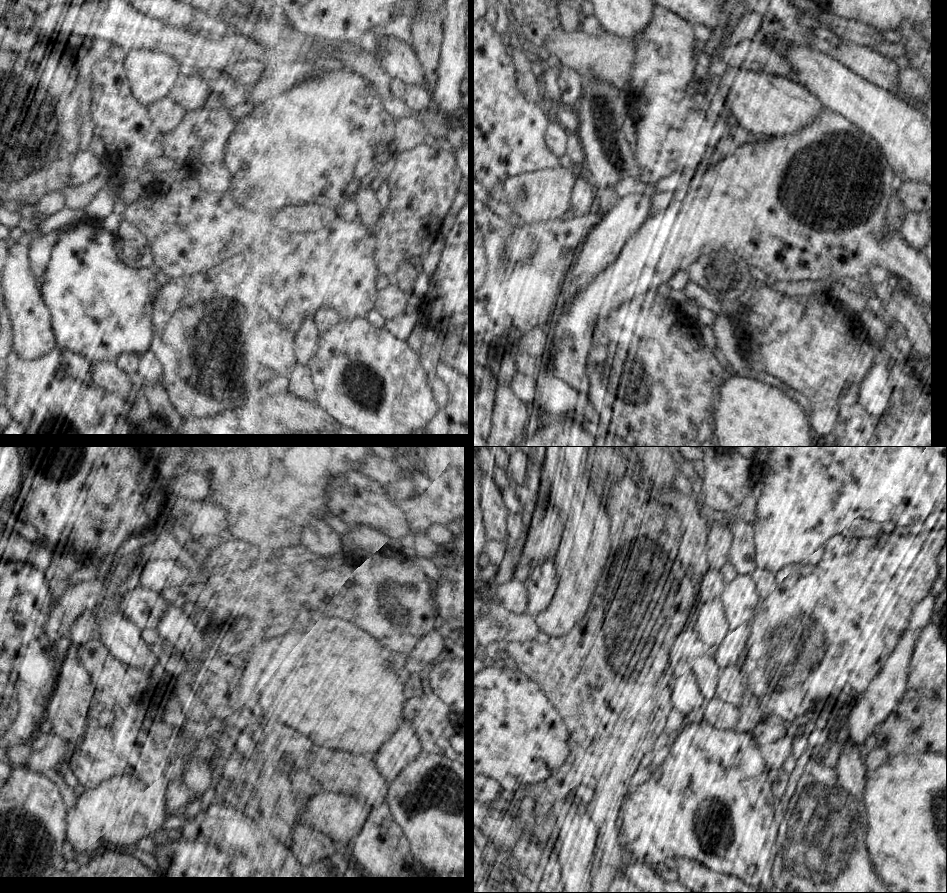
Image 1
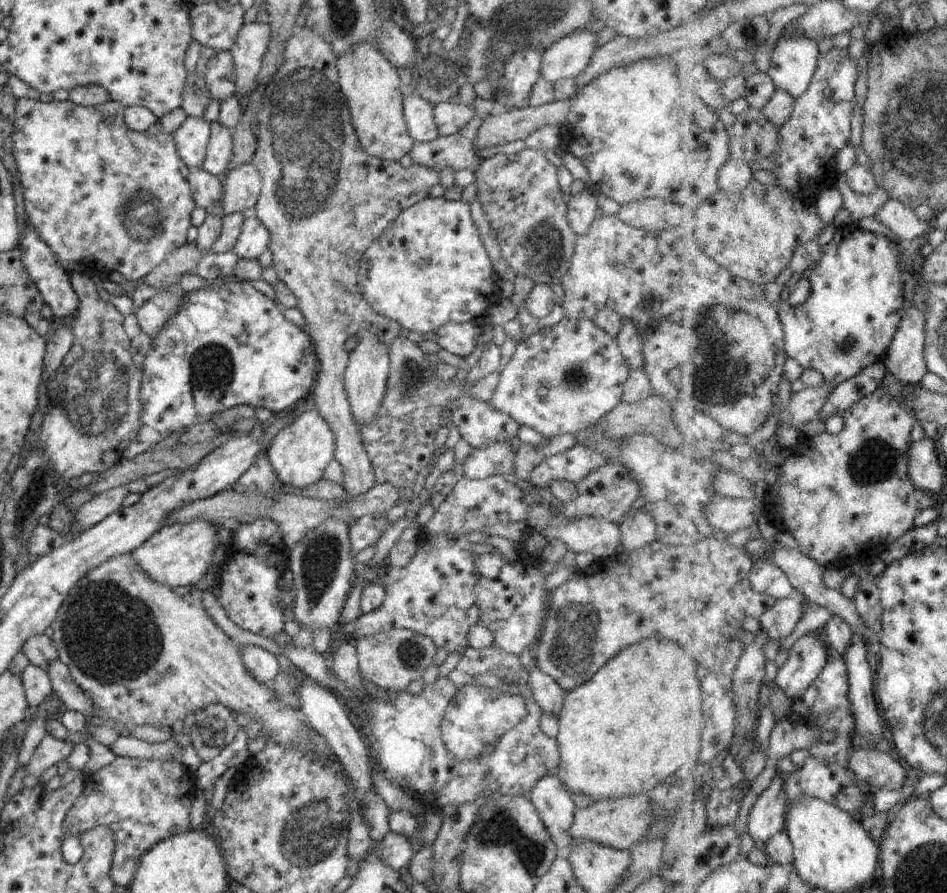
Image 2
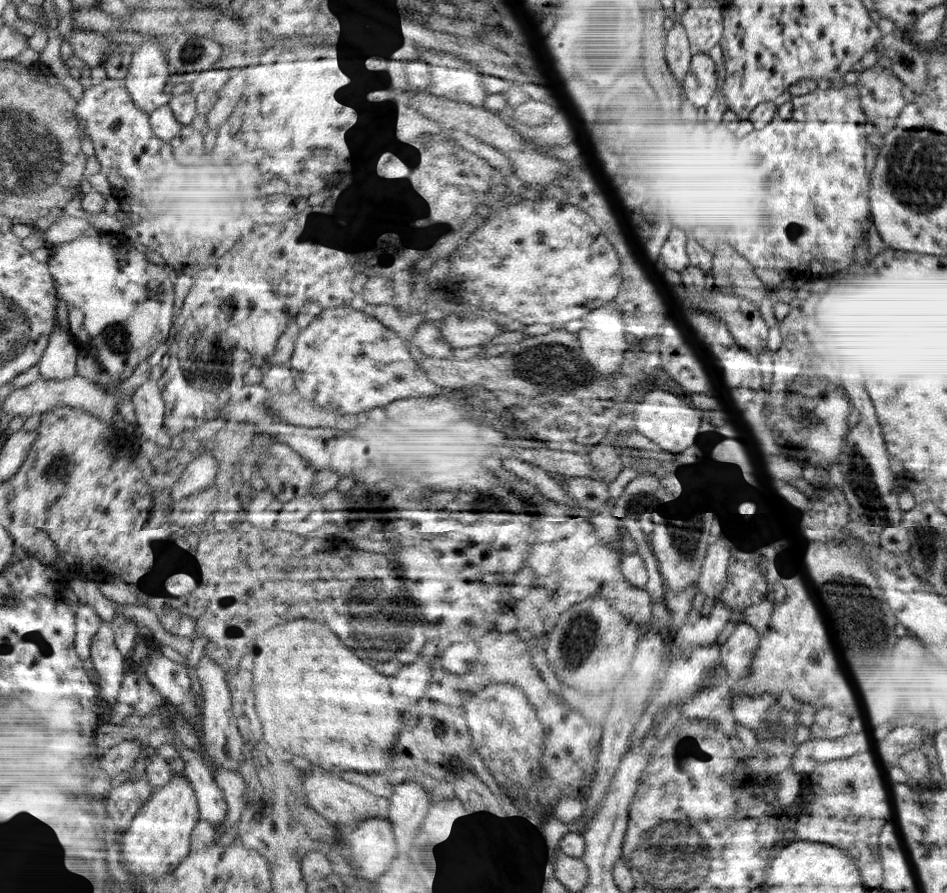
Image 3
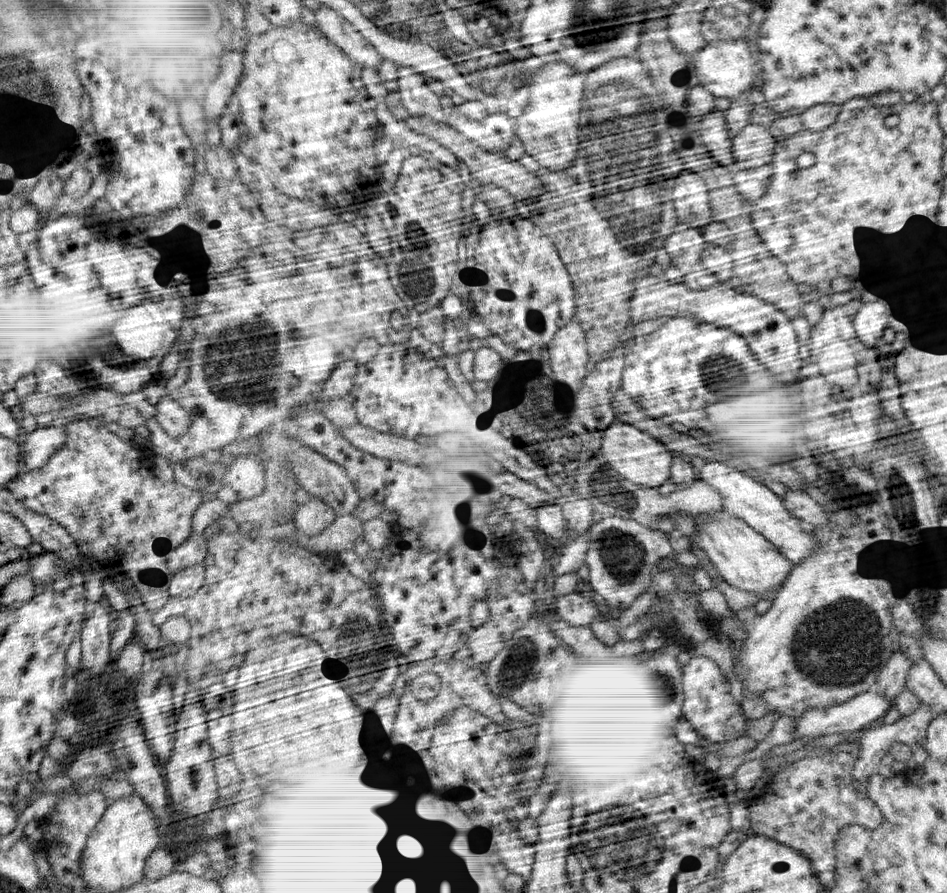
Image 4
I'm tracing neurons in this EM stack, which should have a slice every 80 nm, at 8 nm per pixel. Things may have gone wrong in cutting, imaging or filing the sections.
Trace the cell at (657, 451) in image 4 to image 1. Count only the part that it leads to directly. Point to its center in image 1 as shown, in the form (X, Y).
(624, 7)

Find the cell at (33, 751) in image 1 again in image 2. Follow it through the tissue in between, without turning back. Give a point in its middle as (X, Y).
(883, 772)

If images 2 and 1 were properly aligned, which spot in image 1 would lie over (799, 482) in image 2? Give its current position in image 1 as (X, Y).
(130, 477)

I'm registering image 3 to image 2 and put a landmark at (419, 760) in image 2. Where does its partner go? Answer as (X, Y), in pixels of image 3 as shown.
(556, 776)

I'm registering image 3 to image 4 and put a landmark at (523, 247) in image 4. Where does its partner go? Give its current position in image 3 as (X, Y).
(564, 233)

